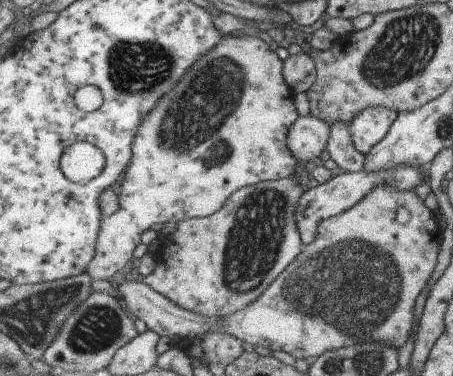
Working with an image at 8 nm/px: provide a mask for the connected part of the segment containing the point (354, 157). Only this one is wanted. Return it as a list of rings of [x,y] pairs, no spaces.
[[[338,122],[332,128],[329,155],[348,173],[364,172],[367,155],[356,147],[351,125],[352,123]]]

